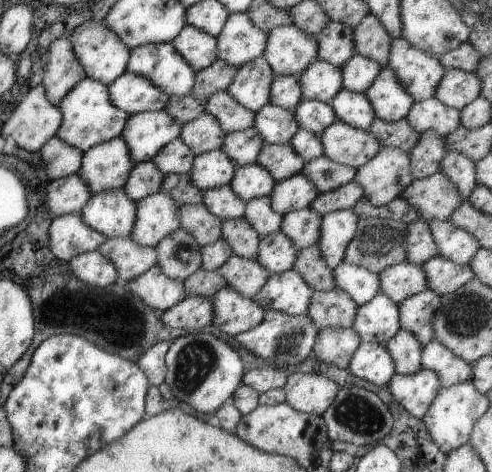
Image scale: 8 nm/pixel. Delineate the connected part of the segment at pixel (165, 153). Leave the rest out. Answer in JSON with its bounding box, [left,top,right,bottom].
[152,137,194,176]

